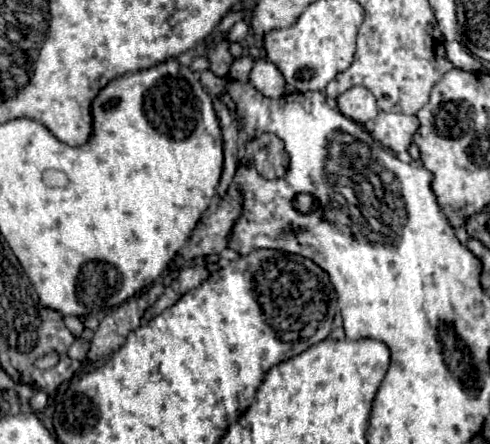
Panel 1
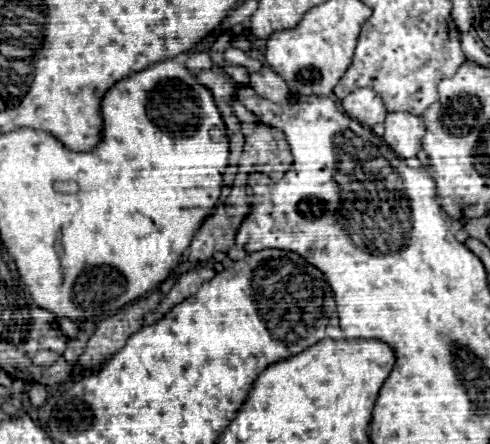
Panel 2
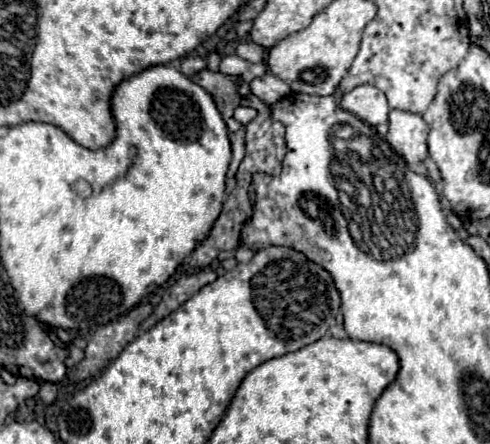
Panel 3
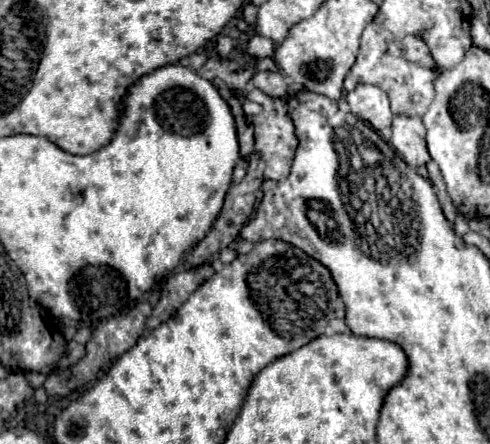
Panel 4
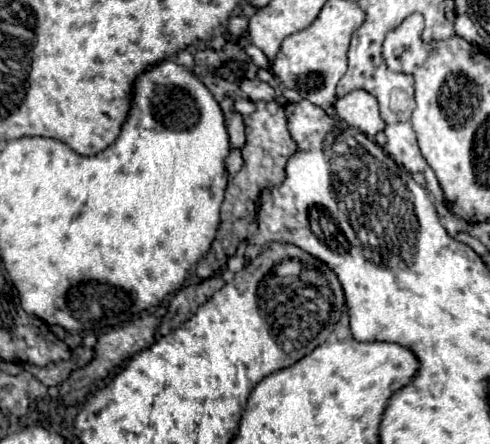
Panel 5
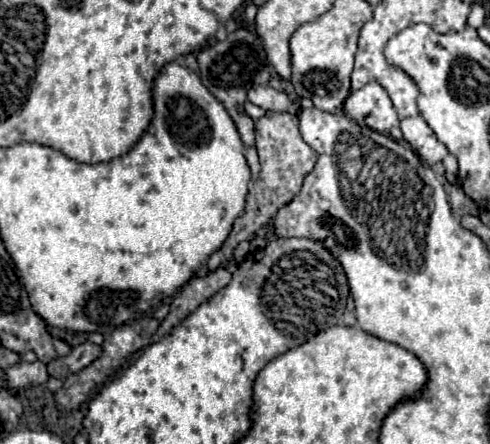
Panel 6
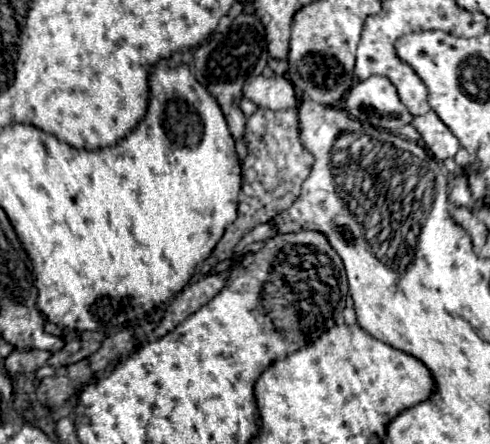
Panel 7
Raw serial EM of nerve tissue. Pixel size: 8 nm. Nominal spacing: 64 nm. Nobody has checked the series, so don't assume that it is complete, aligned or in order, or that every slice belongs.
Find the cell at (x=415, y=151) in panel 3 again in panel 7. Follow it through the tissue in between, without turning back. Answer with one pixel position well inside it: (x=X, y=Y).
(x=437, y=139)

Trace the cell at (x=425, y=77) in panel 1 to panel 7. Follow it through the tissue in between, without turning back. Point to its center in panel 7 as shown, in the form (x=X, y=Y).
(x=428, y=3)

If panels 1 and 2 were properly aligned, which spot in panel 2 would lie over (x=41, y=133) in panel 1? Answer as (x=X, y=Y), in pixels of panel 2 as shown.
(x=46, y=140)

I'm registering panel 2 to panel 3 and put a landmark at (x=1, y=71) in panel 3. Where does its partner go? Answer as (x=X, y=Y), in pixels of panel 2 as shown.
(x=4, y=76)

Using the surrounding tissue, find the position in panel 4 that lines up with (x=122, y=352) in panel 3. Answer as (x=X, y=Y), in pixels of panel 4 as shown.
(x=124, y=351)

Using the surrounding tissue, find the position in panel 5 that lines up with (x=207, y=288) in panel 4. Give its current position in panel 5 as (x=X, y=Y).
(x=216, y=299)

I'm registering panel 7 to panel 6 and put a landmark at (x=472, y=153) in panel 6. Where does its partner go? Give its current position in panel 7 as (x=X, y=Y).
(x=481, y=148)

